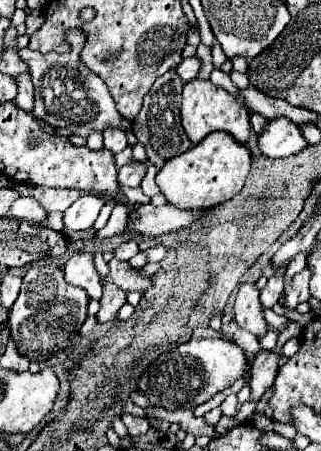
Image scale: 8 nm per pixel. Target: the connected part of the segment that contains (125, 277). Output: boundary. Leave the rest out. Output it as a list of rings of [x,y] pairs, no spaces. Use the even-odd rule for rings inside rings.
[[[112,258],[108,262],[108,268],[110,268],[110,272],[108,272],[108,276],[102,278],[102,284],[116,284],[124,292],[130,292],[130,290],[144,292],[150,286],[150,278],[142,278],[138,274],[138,270],[130,268],[128,262],[120,262],[120,260]]]

